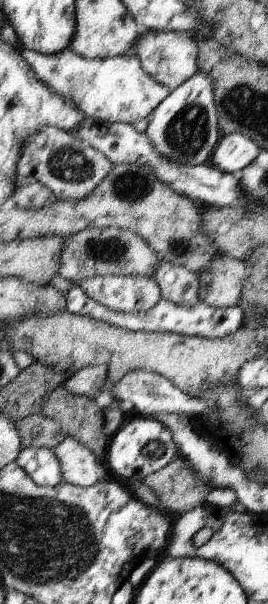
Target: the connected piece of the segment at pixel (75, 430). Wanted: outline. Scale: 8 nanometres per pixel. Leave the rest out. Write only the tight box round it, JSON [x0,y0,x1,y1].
[41,386,111,465]

